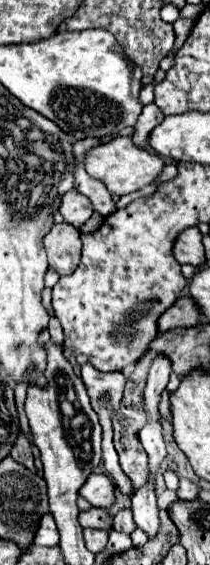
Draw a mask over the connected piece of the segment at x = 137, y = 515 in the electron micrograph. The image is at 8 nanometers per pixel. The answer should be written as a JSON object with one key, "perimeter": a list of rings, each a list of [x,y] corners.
{"perimeter":[[[149,481],[143,489],[135,491],[133,497],[131,497],[131,501],[133,501],[131,511],[133,511],[135,525],[139,529],[143,529],[149,539],[153,539],[157,535],[157,531],[159,531],[159,517],[157,517],[159,507],[157,507],[153,483]]]}

